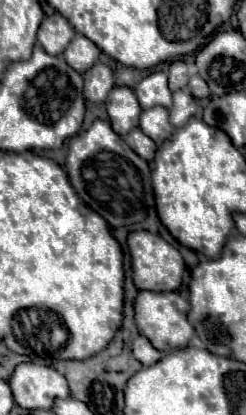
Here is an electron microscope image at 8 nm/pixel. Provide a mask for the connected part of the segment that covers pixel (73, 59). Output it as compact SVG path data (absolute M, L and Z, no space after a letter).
M76 35L64 51L66 63L74 67L74 71L78 73L88 71L98 57L100 57L100 49L94 43L90 43L90 39L86 39L84 35Z

